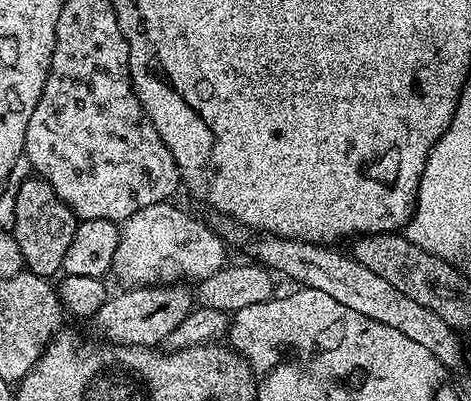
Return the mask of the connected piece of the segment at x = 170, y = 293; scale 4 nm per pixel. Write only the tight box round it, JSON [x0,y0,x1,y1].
[94,284,194,347]

